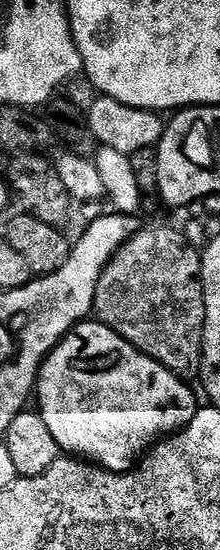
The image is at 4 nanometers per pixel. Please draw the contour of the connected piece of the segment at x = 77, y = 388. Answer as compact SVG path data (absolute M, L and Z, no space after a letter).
M83 321L42 360L36 407L63 452L121 473L133 471L155 443L190 424L200 402L186 383L103 323Z

